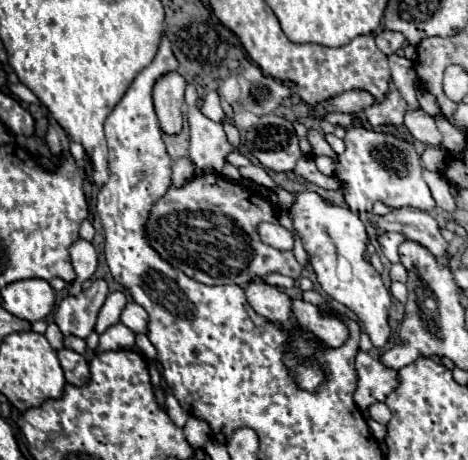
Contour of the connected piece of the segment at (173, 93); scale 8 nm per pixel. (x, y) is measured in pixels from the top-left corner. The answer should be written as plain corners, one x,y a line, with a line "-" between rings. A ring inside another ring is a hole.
170,72
154,86
154,108
164,134
180,134
184,120
186,80
178,72

